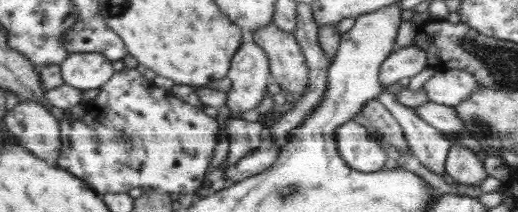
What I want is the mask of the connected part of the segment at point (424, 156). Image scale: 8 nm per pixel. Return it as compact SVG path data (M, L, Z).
M385 88L378 94L376 98L389 112L393 115L393 118L401 125L402 131L404 132L404 137L408 142L410 147L410 152L415 155L423 166L429 168L435 172L435 174L440 174L442 176L445 172L445 163L446 158L449 152L449 149L453 145L463 145L471 149L474 153L477 153L483 146L480 141L477 141L476 138L470 136L469 133L461 132L458 139L449 140L447 136L443 135L438 131L434 126L431 126L427 121L424 121L414 110L414 108L408 107L403 103L398 101L398 94L391 93Z

